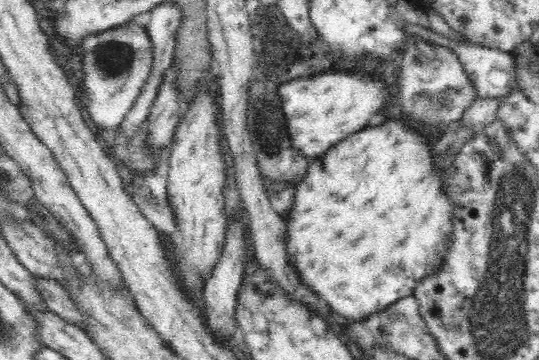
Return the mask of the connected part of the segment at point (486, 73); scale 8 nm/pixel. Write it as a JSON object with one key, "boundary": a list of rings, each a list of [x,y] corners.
{"boundary":[[[405,23],[403,25],[403,31],[405,37],[413,36],[413,34],[419,34],[419,36],[431,38],[431,40],[435,40],[435,42],[443,44],[443,46],[449,46],[449,48],[453,48],[455,52],[459,53],[461,61],[463,61],[463,65],[467,67],[469,75],[471,75],[473,81],[477,83],[477,89],[480,90],[479,96],[507,97],[509,94],[513,94],[513,92],[521,92],[521,90],[523,90],[523,85],[521,85],[521,81],[517,78],[518,66],[510,52],[505,52],[500,48],[489,48],[479,43],[471,43],[470,40],[458,41],[418,24]]]}

